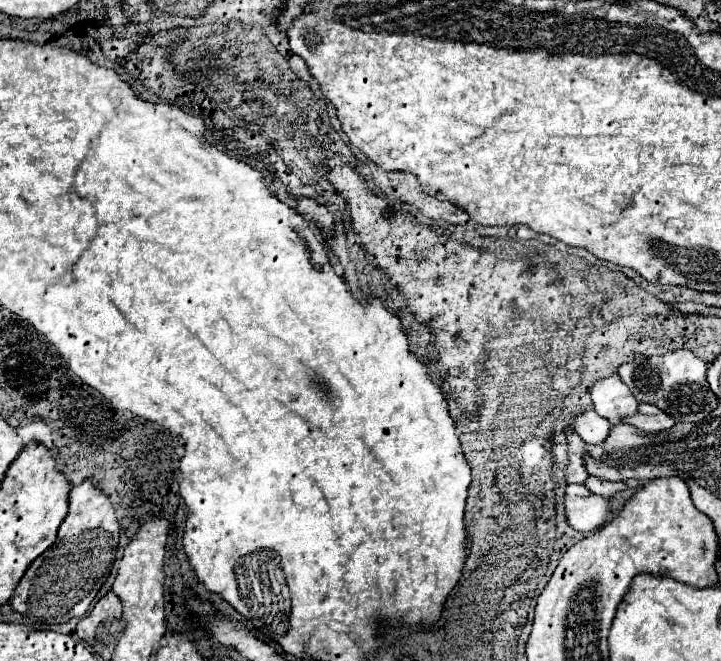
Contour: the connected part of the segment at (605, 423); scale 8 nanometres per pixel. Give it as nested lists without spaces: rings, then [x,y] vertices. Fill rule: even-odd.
[[[585,410],[583,414],[569,418],[569,424],[587,444],[601,444],[611,428],[609,420],[599,416],[595,410]]]

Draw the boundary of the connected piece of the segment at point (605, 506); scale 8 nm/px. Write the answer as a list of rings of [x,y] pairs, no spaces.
[[[567,484],[563,502],[567,524],[579,532],[593,532],[609,516],[609,502],[579,484]]]

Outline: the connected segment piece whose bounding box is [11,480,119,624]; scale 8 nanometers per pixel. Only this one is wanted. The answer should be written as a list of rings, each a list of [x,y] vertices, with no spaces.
[[[91,480],[75,486],[69,492],[69,512],[59,528],[57,542],[27,568],[11,600],[13,610],[45,624],[63,624],[71,618],[85,616],[111,574],[117,542],[119,524],[109,498]]]

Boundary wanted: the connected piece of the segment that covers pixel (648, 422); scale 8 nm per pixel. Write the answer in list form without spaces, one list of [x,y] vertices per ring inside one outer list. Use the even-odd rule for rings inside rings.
[[[639,404],[637,412],[635,412],[633,416],[627,416],[623,422],[625,422],[625,424],[631,424],[631,426],[647,432],[647,434],[649,434],[649,432],[669,430],[669,428],[675,424],[675,420],[673,420],[669,414],[661,412],[661,410],[659,410],[657,406],[653,406],[653,404]]]

